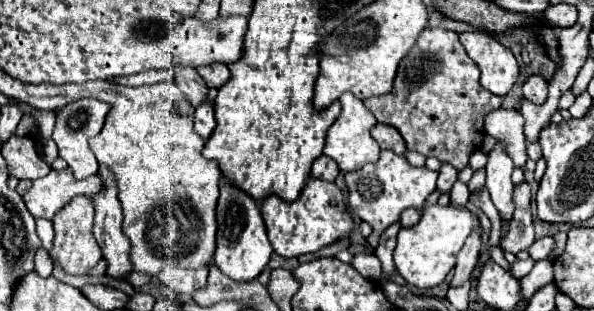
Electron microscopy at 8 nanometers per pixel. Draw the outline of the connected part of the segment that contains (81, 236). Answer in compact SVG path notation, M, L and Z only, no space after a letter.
M78 196L70 204L66 204L64 210L60 210L54 216L54 246L52 246L52 258L60 262L64 272L84 276L90 268L96 266L96 262L102 258L100 246L92 236L92 218L94 218L94 206L88 196Z

